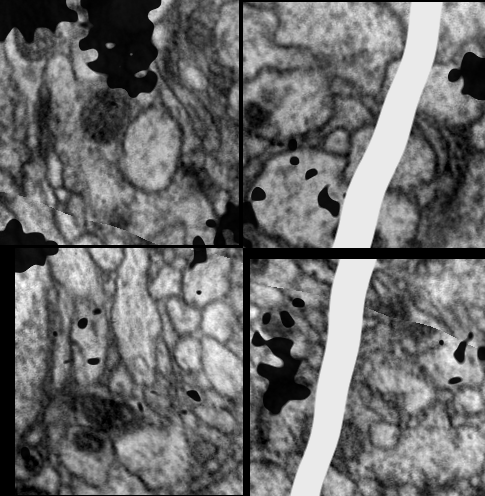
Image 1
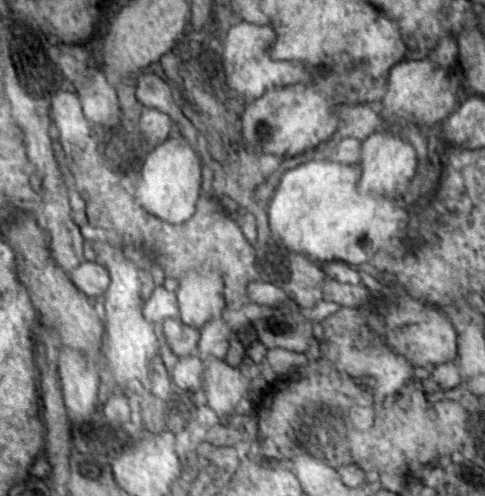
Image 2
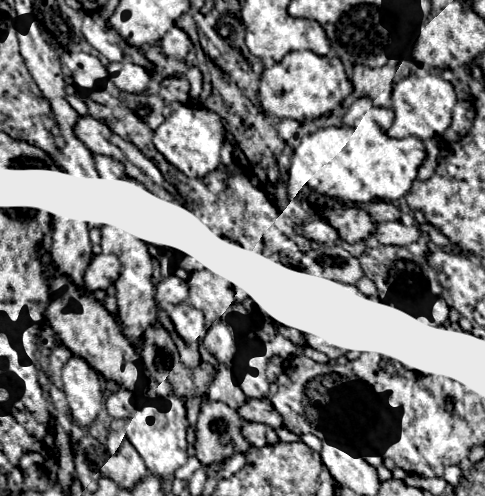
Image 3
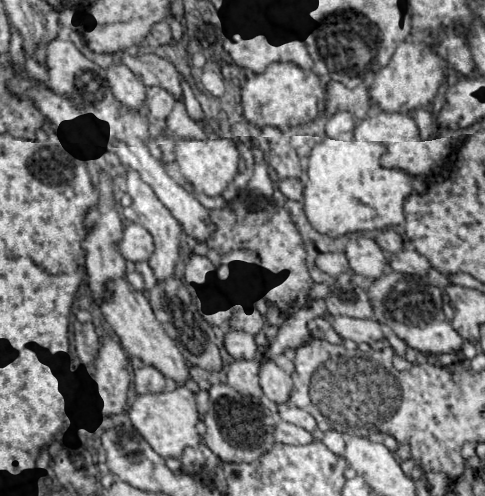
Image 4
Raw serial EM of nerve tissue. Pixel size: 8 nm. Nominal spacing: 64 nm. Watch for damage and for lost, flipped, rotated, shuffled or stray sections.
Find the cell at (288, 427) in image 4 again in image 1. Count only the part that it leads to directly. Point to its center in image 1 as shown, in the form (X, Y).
(212, 436)

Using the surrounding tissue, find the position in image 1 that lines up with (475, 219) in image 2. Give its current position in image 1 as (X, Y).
(484, 228)

